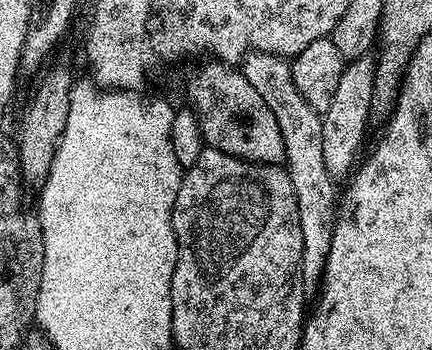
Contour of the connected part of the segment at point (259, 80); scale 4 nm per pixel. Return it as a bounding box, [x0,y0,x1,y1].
[242,51,338,289]

